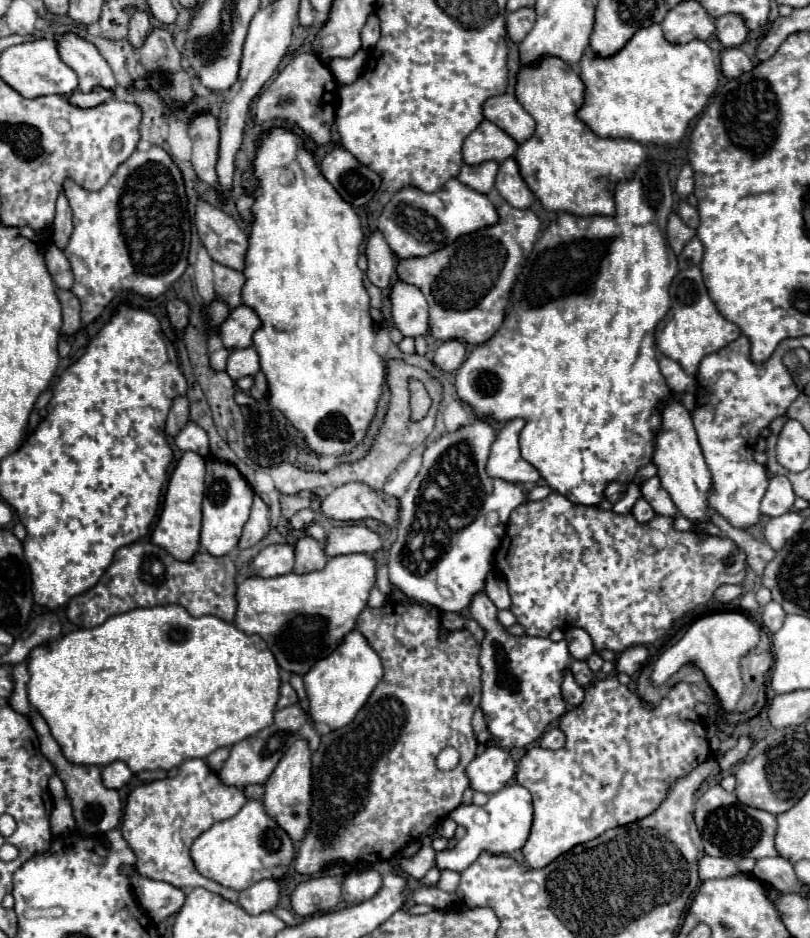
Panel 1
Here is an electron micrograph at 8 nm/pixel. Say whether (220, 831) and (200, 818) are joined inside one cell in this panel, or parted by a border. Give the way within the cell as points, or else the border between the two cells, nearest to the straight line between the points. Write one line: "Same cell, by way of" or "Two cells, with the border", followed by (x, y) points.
Two cells, with the border (193, 861), (190, 855), (193, 842), (205, 830), (213, 826), (215, 822), (227, 820), (227, 818), (235, 816), (245, 805), (245, 802), (247, 802)

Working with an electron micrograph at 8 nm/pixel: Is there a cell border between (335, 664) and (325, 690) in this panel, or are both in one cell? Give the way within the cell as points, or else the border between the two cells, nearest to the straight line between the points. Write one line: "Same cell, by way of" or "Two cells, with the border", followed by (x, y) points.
Same cell, by way of (333, 674)

